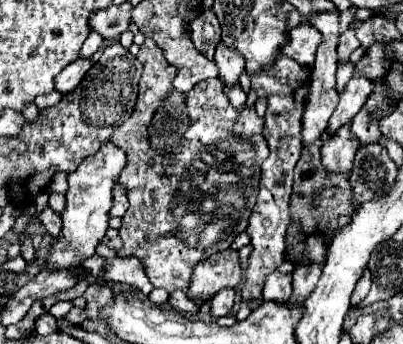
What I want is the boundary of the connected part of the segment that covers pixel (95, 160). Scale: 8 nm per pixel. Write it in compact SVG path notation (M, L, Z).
M106 141L96 155L84 159L74 173L68 175L68 193L66 193L66 211L62 213L62 237L52 245L52 251L44 263L48 269L80 265L86 255L92 255L96 245L104 239L108 231L108 211L112 207L112 187L116 185L118 175L126 167L126 153L114 143Z

